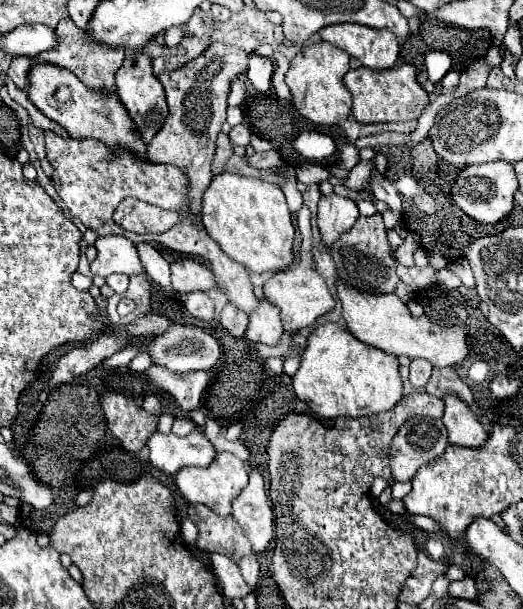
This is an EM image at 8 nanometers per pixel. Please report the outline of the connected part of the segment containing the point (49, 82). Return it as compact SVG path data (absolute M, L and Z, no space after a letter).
M41 62L33 64L27 74L27 96L39 108L39 112L61 124L71 138L97 138L107 146L121 146L145 158L147 144L143 144L137 136L127 110L117 100L117 94L93 94L87 90L87 86L83 86L81 80L77 80L73 72L49 62Z

